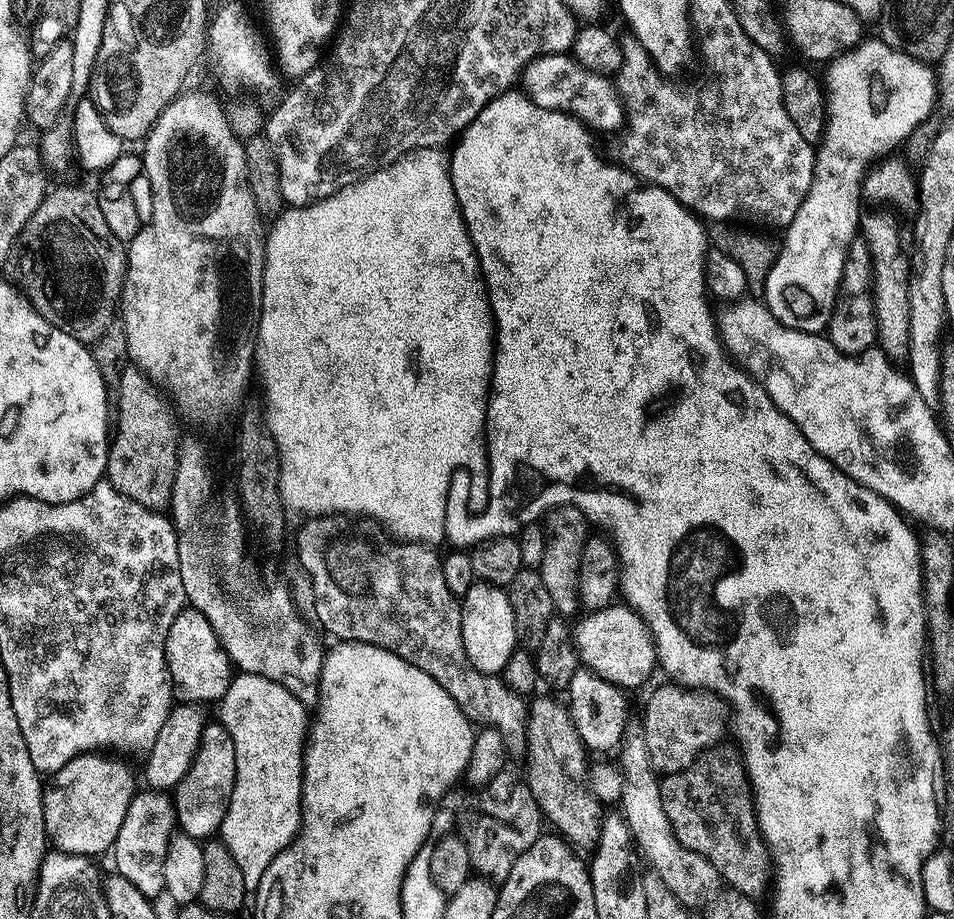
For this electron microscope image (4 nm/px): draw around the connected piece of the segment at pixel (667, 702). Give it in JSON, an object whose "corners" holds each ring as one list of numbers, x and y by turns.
{"corners":[[664,682,661,688,653,690,644,710,642,731,646,738,648,757,657,773,681,772,705,748,715,745,719,741,716,739,726,732,725,717,724,720,720,717,712,700,711,695,682,688,675,682]]}

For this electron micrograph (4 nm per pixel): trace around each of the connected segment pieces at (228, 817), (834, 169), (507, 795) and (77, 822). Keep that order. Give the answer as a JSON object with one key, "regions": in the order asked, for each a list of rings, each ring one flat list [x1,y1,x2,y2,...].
{"regions":[[[244,670,239,674,233,675,226,694,218,702,218,708,220,708,218,720,230,734,230,738,234,738,234,758,236,759,236,781,234,782,234,790,232,791,230,802,228,803,228,809,224,815,224,821,220,823,218,836,223,844,230,850,234,862,238,862,238,870,242,870,242,878,246,882,246,886,249,890,255,890,255,888,260,885,260,879,266,870,266,866,270,866,270,862,274,862,274,858,277,854,296,836,296,833,300,829,300,778,304,772,304,746,306,743,304,704,305,701,301,699,301,697,295,696,289,688,282,686,278,682,274,682,270,678,262,678,259,671,256,670]],[[879,38,861,39,855,47,841,52,827,66,828,73,822,76,822,135,814,148,816,165,810,190,802,206,798,206,798,214,794,214,792,221,786,225,783,233,784,245,779,245,776,261,762,289,763,303,768,305,778,322,782,322,787,328,796,328,799,332,817,334,823,333,829,327,832,307,836,305,836,293,839,291,841,274,846,265,846,246,854,240,852,210,860,206,864,179,870,171,870,165,895,153,895,148,904,138,927,118,937,99,933,69,925,61,910,58]],[[503,770,489,784,471,794,473,796,465,802,460,812,458,835,466,846,472,872,499,886,504,883,510,870,514,870,518,857,540,839,541,811,525,781,510,770]],[[102,754,75,756,47,777,43,785,44,831,53,849,94,858,115,844,138,785,122,765,105,758]]]}

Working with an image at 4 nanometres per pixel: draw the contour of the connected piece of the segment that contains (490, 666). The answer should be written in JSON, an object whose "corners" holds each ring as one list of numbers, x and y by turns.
{"corners":[[477,582,470,586,470,590,466,590,459,606,462,646,468,664,487,676,503,673,506,662,510,662,513,652,518,648,514,608,510,606,507,591,499,584]]}

